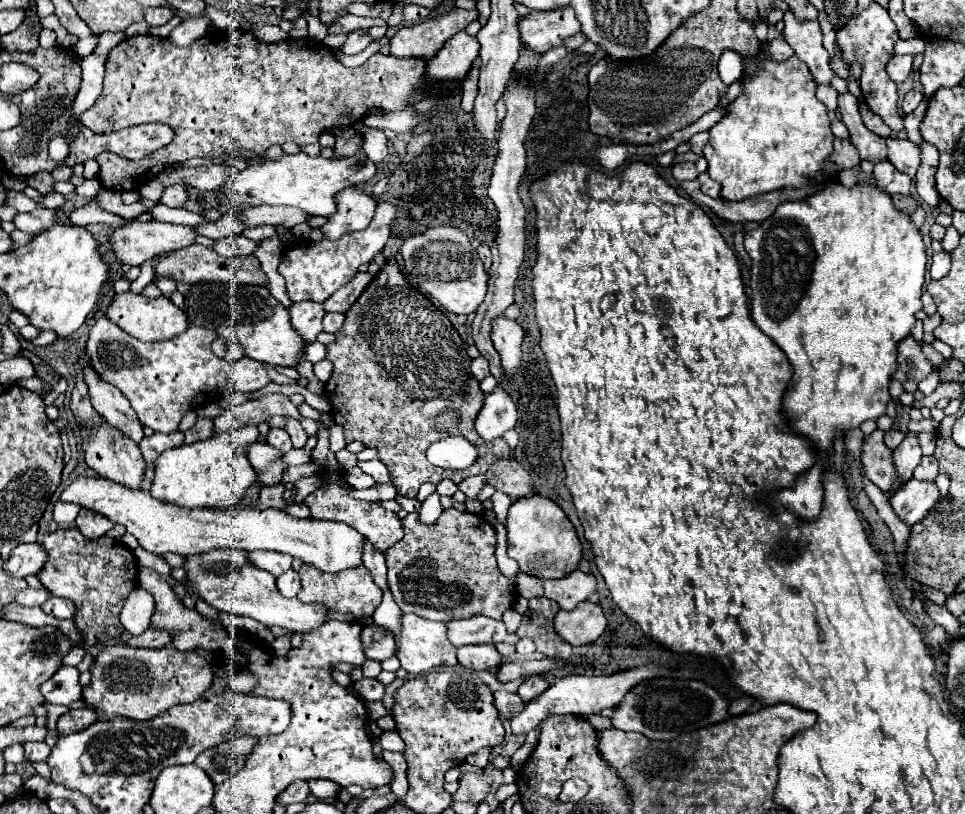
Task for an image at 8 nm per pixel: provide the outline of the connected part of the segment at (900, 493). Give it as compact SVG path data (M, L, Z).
M908 480L904 486L900 486L892 496L890 504L896 512L896 516L906 524L914 526L916 522L922 522L928 512L938 502L938 488L934 482L920 482L920 480Z

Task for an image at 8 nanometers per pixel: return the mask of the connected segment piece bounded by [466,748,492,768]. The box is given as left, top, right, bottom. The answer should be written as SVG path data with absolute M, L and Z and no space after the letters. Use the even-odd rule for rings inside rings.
M478 750L476 754L472 754L472 756L468 756L466 758L466 762L470 762L470 764L474 764L474 766L480 766L480 768L484 768L486 764L488 764L488 760L490 760L490 752L492 750Z

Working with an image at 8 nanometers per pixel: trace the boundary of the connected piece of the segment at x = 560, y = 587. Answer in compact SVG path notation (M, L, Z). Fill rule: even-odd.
M580 568L560 580L544 580L544 596L556 600L560 608L572 610L576 604L588 600L596 592L596 578Z

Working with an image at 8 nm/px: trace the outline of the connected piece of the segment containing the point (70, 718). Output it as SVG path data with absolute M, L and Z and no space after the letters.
M92 708L82 710L70 710L58 718L58 730L60 734L72 734L88 728L92 722L98 720L98 714Z

